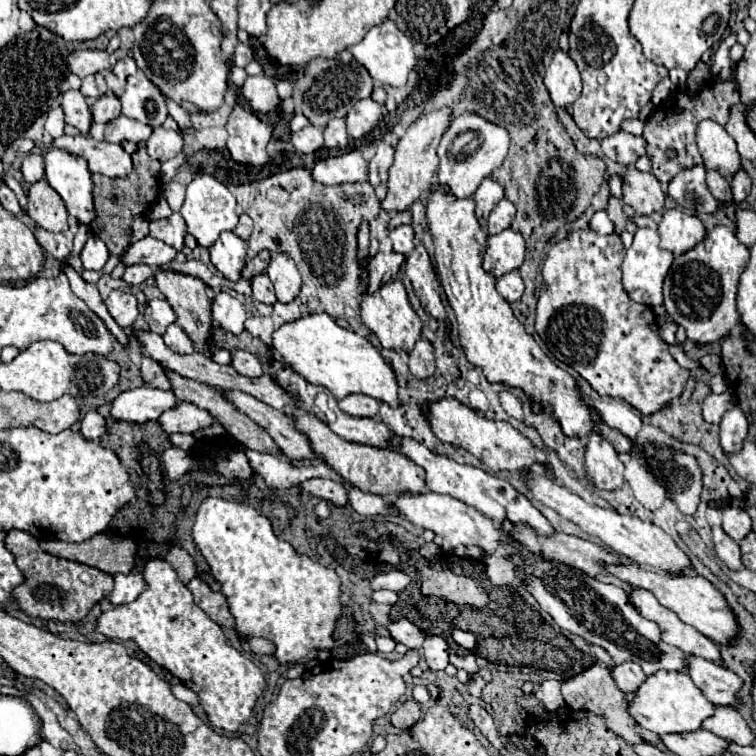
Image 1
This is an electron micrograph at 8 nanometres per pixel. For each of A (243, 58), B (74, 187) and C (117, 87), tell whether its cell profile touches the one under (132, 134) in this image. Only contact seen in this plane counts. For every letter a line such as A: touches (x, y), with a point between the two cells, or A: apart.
A: apart
B: apart
C: apart

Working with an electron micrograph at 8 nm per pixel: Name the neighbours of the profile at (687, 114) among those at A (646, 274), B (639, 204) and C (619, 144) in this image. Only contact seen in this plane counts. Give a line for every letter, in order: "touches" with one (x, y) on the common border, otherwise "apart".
A: apart
B: touches (658, 180)
C: touches (647, 143)

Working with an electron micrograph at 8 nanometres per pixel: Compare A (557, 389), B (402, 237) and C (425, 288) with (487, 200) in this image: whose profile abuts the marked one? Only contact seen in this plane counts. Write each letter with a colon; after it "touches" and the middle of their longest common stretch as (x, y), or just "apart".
A: touches (475, 207)
B: apart
C: apart

